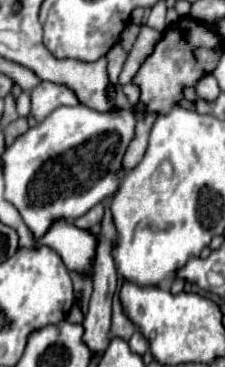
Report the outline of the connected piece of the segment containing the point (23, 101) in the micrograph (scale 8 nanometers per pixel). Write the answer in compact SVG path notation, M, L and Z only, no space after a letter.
M22 92L21 95L17 98L16 103L19 116L27 119L30 115L31 108L29 94L26 92Z

